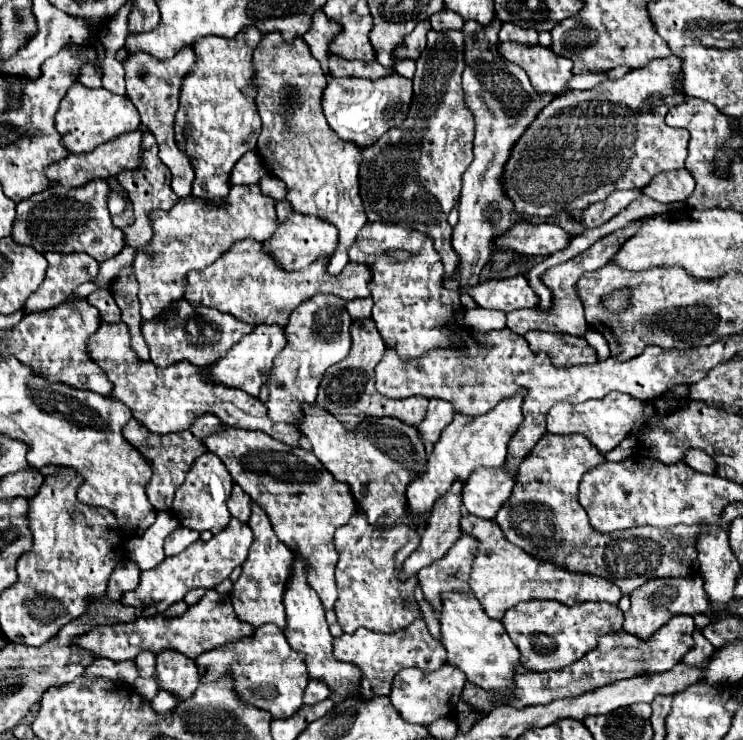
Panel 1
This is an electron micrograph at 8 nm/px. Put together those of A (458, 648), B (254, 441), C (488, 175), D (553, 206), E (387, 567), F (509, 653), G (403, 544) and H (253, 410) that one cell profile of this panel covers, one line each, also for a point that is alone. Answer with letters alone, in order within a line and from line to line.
A F
B
C
D
E G
H

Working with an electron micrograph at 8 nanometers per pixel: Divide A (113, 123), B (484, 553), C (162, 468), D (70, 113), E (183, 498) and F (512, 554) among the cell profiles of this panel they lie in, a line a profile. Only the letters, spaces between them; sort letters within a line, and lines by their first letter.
A D
B F
C
E

